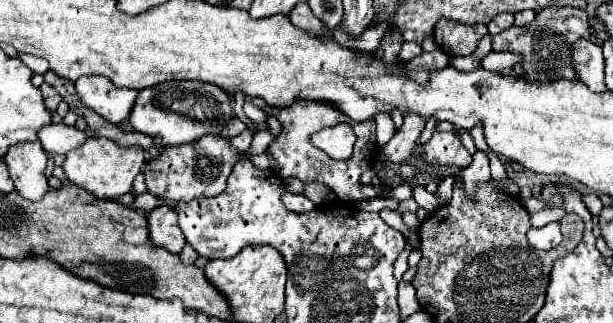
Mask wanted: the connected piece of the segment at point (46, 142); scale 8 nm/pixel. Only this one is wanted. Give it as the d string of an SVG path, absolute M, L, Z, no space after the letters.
M65 123L47 125L39 133L39 141L47 153L65 155L77 147L81 147L89 139L89 131L81 131L77 127L69 127Z

